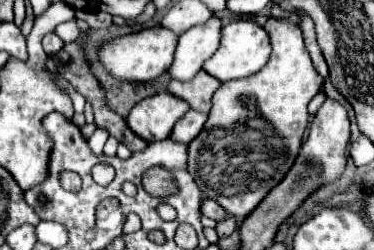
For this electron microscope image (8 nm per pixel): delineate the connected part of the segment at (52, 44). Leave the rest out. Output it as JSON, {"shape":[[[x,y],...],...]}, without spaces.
{"shape":[[[51,32],[51,34],[47,34],[45,38],[43,38],[43,50],[47,52],[47,54],[55,54],[55,52],[59,52],[63,48],[63,42],[61,42],[61,38],[55,34],[55,32]]]}

